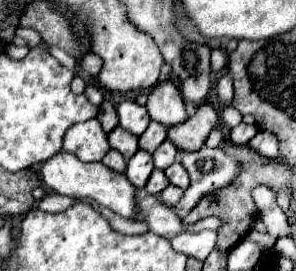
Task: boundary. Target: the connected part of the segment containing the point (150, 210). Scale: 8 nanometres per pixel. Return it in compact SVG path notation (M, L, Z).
M155 196L139 198L139 210L145 214L145 222L149 224L149 230L169 240L181 232L201 232L201 230L217 232L221 228L221 220L213 216L203 218L195 224L183 224L177 212L173 208L165 208L161 202L155 200Z

